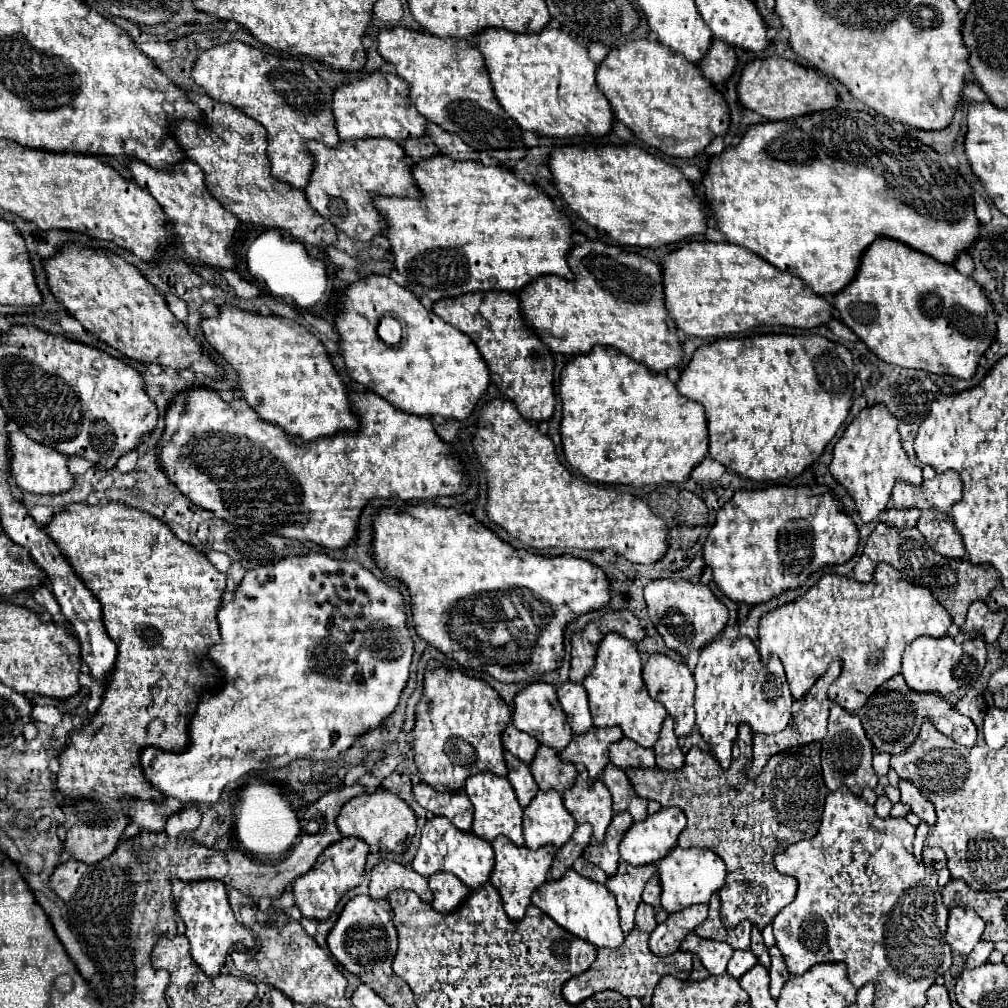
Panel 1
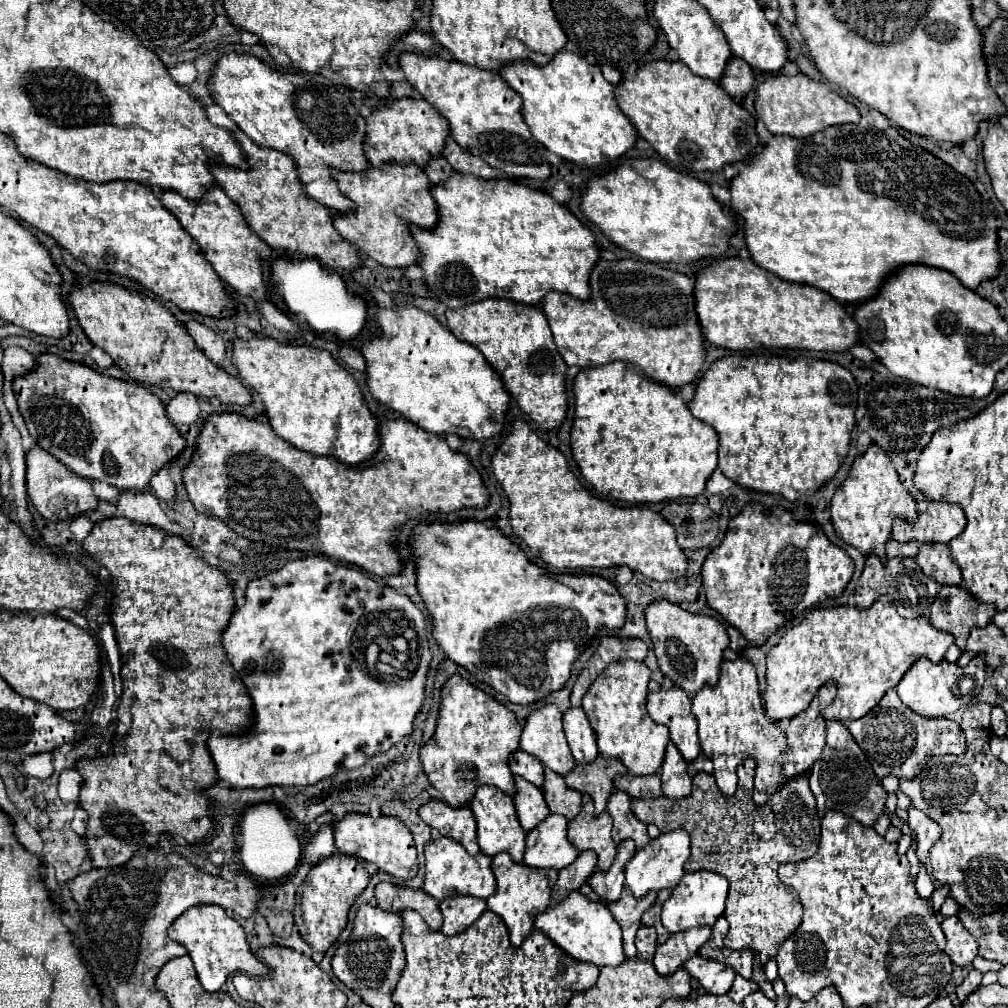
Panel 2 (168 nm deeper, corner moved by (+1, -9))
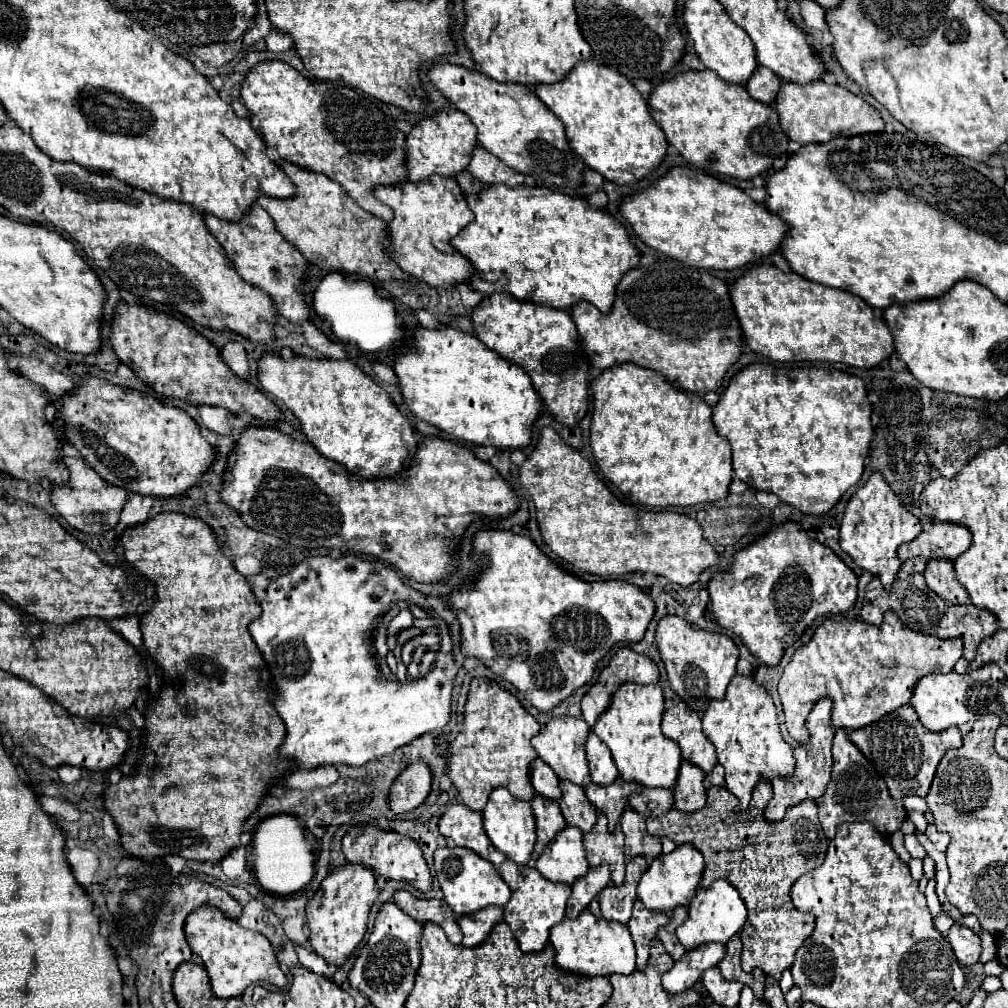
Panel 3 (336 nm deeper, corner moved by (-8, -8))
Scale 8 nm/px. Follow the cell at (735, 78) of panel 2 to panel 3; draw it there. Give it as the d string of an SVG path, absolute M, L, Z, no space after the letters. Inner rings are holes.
M761 66L753 72L753 76L749 78L745 88L755 100L759 100L763 104L773 104L781 84L783 84L781 78L777 78L777 74L773 74L773 70Z

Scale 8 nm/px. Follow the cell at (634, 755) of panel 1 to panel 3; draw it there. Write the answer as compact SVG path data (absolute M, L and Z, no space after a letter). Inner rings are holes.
M643 788L641 794L633 794L629 800L629 808L643 816L661 816L673 808L671 790L663 788Z

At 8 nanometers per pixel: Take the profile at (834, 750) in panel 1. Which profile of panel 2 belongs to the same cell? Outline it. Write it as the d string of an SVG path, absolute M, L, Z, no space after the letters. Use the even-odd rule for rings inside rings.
M836 719L828 721L826 731L828 731L826 747L820 759L812 765L810 773L810 789L818 801L818 815L822 817L824 811L836 809L842 811L844 815L854 817L862 825L872 827L874 821L884 813L886 791L880 787L880 779L874 775L866 755L852 739L850 731Z

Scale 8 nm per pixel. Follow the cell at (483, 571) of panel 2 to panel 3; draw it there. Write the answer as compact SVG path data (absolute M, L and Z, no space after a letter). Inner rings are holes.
M483 530L475 536L475 554L477 558L483 562L483 572L479 576L479 580L475 584L469 586L469 590L461 590L461 592L453 592L451 596L451 606L461 622L461 640L463 640L463 654L467 656L475 656L479 658L487 668L491 668L497 676L501 676L503 680L511 682L523 696L527 702L531 702L537 710L541 712L551 712L557 704L561 704L563 700L567 700L577 688L585 686L587 682L591 682L593 672L597 662L609 654L609 650L613 650L617 644L635 644L645 636L645 630L655 614L655 602L649 598L647 592L643 592L639 586L629 584L629 582L621 582L621 580L607 580L607 582L583 582L571 574L567 574L565 570L561 570L559 566L555 566L551 562L549 556L545 556L537 544L529 538L529 536L521 536L521 534L513 534L507 530Z

